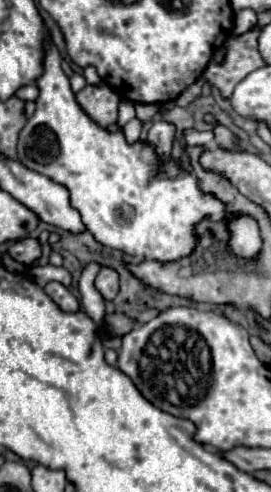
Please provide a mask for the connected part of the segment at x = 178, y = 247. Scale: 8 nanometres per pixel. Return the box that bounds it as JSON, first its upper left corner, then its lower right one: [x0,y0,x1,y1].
[18,43,224,261]

